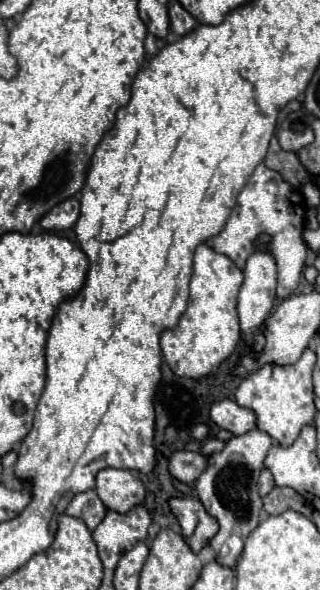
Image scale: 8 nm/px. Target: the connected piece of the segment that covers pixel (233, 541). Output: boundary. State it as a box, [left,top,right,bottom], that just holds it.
[197,429,271,567]

